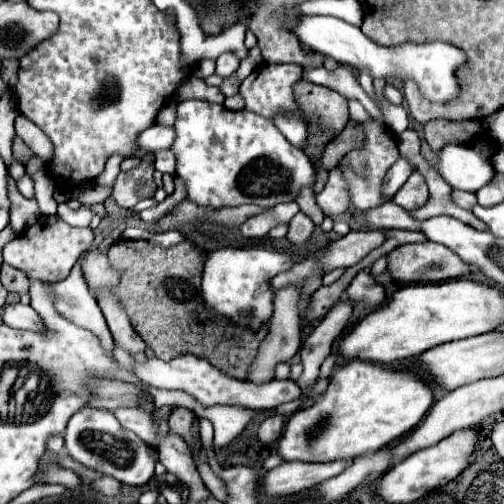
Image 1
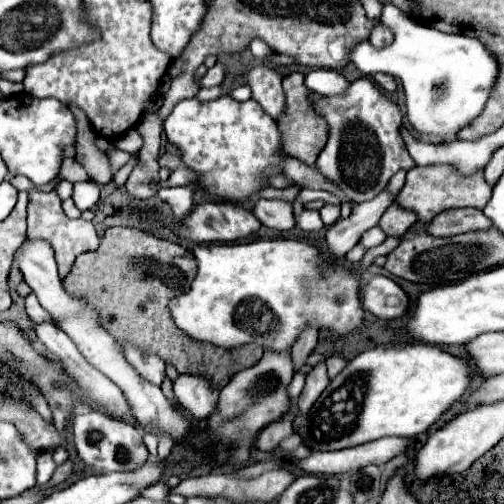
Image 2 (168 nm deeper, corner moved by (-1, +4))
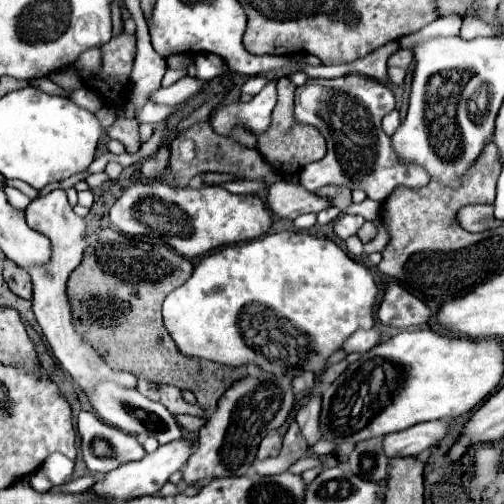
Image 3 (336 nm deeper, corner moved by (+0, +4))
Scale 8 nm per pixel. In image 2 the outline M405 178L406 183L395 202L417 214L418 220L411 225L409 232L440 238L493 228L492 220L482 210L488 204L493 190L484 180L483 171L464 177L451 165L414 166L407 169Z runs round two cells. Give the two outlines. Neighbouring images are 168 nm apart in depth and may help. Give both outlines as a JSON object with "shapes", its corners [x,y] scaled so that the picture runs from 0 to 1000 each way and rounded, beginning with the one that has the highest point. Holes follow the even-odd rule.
{"shapes":[[[[895,327],[821,329],[808,335],[802,371],[784,401],[788,407],[817,417],[827,433],[841,440],[853,438],[865,425],[891,413],[954,413],[968,405],[976,389],[976,369],[960,357],[958,339],[931,351],[909,345]]],[[[891,413],[865,425],[853,438],[823,438],[812,460],[843,462],[855,470],[895,470],[931,460],[958,458],[978,452],[954,413]]]]}

